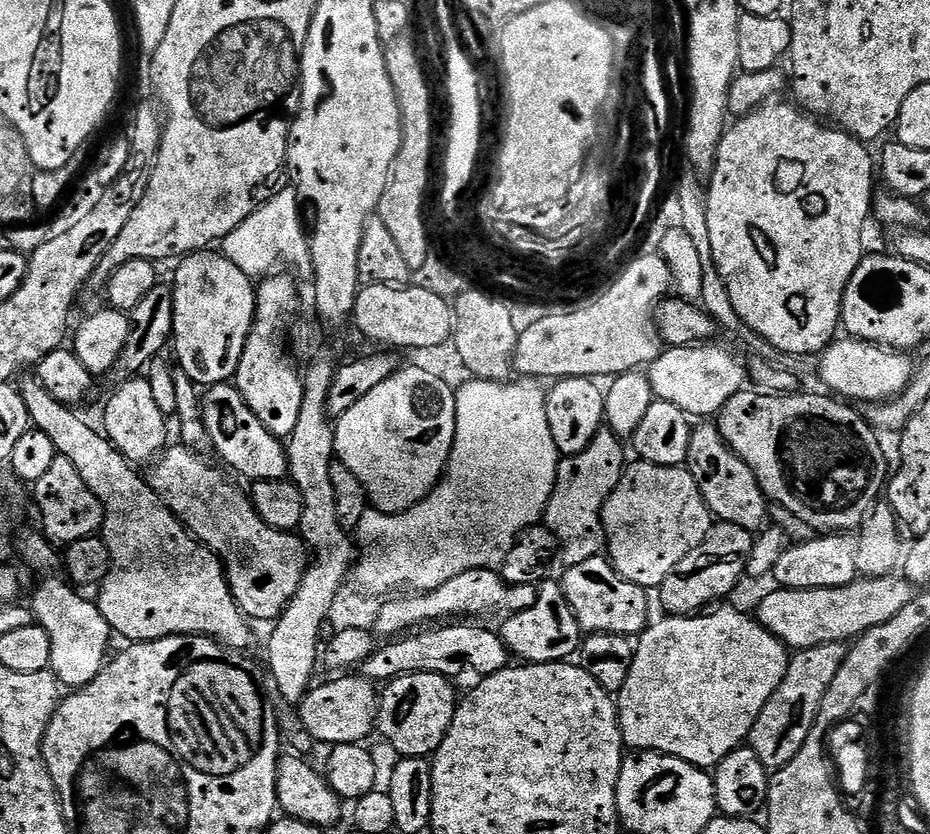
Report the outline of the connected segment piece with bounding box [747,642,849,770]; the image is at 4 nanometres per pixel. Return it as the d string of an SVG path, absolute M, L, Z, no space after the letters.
M841 642L839 644L819 644L813 648L805 648L797 651L789 659L788 669L762 710L752 727L752 733L747 738L747 743L758 754L758 758L764 767L769 770L779 770L786 767L802 750L810 730L814 726L814 718L820 709L822 698L826 698L826 690L834 682L838 670L842 670L844 659L848 656L849 645Z

